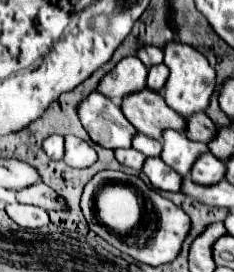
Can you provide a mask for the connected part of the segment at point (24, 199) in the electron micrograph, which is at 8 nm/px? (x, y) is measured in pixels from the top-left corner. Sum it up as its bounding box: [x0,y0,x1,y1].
[18,183,66,211]

